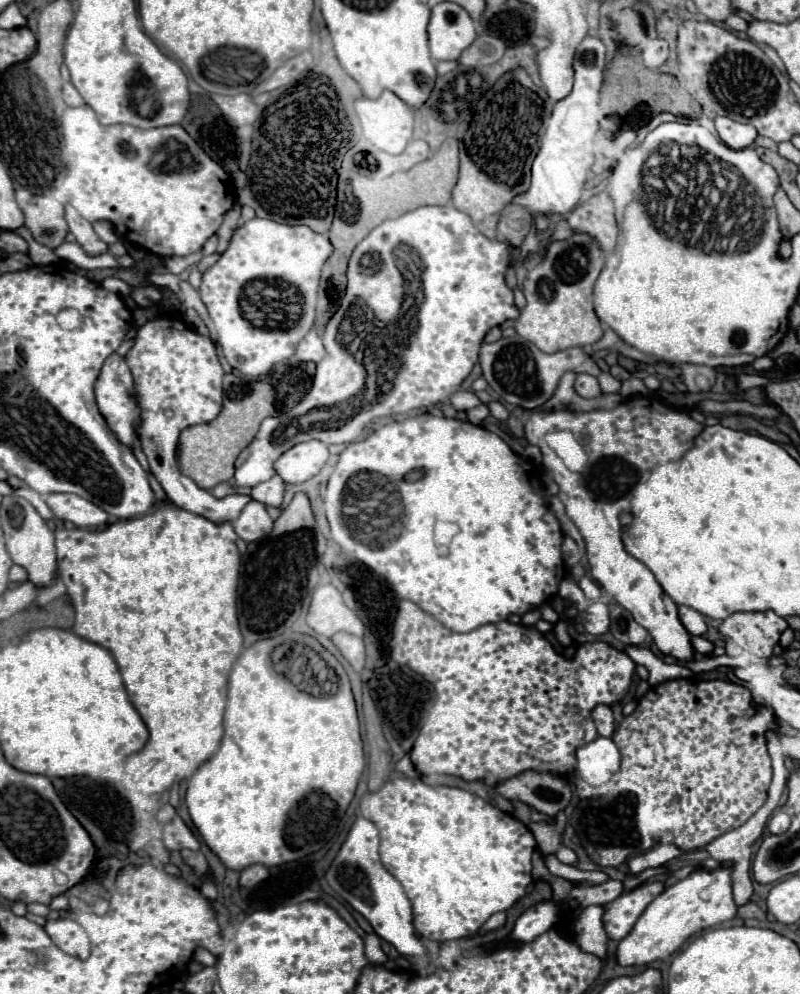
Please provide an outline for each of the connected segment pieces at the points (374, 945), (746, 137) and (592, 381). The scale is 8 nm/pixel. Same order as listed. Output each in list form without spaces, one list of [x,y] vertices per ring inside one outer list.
[[[369,934],[365,938],[365,954],[367,954],[369,962],[377,962],[377,964],[387,962],[387,954],[381,950],[381,942],[379,942],[377,934]]]
[[[725,116],[715,118],[715,128],[719,132],[719,138],[733,150],[749,148],[749,146],[753,146],[753,142],[757,138],[757,130],[753,126],[735,122],[735,120],[725,118]]]
[[[577,374],[575,378],[575,392],[583,398],[595,398],[601,394],[601,388],[599,388],[599,382],[595,376],[589,376],[589,374]]]

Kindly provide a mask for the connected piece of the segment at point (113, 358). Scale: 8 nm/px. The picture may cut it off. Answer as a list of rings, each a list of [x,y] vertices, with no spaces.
[[[111,354],[105,360],[103,368],[101,368],[101,376],[99,376],[97,384],[95,384],[95,396],[97,396],[99,410],[105,416],[109,428],[127,446],[133,446],[133,442],[137,438],[135,424],[139,422],[139,408],[137,408],[137,402],[131,396],[131,392],[133,392],[133,378],[131,378],[131,372],[129,372],[129,368],[125,364],[125,358],[121,358],[119,354]]]

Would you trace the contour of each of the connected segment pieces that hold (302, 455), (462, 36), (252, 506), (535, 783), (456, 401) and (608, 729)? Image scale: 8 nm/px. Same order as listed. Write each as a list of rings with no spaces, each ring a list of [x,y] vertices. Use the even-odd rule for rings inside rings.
[[[319,440],[301,442],[281,454],[281,458],[275,462],[275,472],[283,478],[285,484],[301,484],[317,476],[327,458],[327,444]]]
[[[439,2],[433,6],[427,34],[431,58],[435,62],[457,60],[477,38],[471,16],[455,2]]]
[[[251,500],[243,508],[241,516],[233,522],[237,536],[245,542],[257,542],[265,538],[267,534],[271,534],[271,526],[273,526],[273,520],[267,514],[267,508],[255,500]]]
[[[525,770],[513,778],[495,784],[495,792],[509,800],[521,800],[547,816],[555,816],[571,800],[571,788],[565,778],[553,778],[549,772]]]
[[[455,392],[451,396],[451,406],[455,410],[473,410],[481,404],[481,400],[475,396],[475,392]]]
[[[599,704],[591,710],[591,718],[595,722],[595,728],[599,736],[611,736],[613,734],[613,712],[609,706]]]

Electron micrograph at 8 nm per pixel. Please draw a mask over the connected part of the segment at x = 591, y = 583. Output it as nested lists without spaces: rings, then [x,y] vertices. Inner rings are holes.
[[[582,578],[578,583],[579,588],[592,599],[599,599],[601,597],[601,592],[597,583],[592,578]]]

